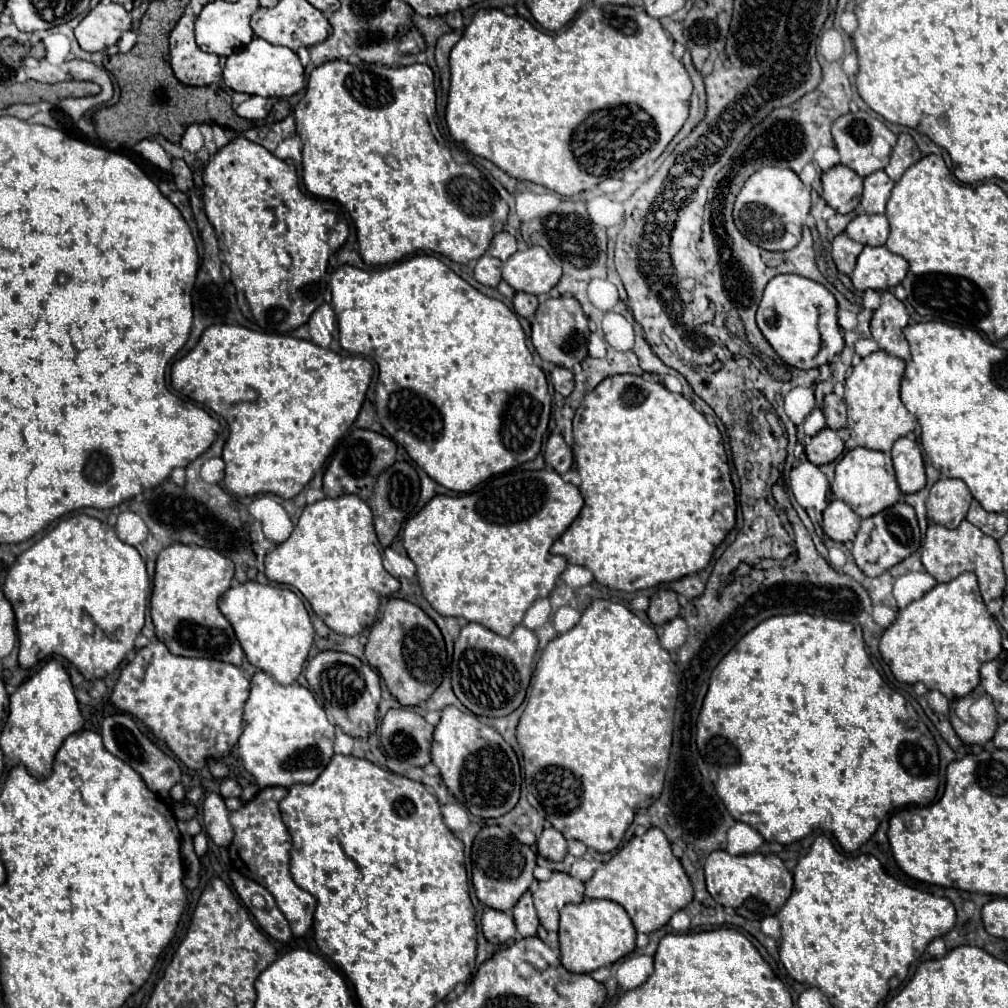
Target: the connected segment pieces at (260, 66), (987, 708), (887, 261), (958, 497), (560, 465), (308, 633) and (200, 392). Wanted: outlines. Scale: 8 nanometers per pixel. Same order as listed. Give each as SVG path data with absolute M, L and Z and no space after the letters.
M254 37L250 45L228 57L222 77L230 89L260 97L290 97L304 87L304 67L298 55L288 47L272 45L260 37Z
M986 693L978 695L978 701L970 707L970 715L972 715L974 723L972 725L966 725L952 711L950 713L950 723L952 723L954 731L958 733L958 737L964 743L968 743L968 745L972 745L972 743L984 745L986 741L990 741L994 737L996 727L998 727L998 713L994 709L992 699Z
M864 247L852 273L852 283L858 291L896 287L908 273L908 261L886 247Z
M940 479L932 485L926 501L929 519L948 529L956 529L966 517L972 495L960 479Z
M552 433L546 441L546 449L544 449L544 459L546 463L560 475L564 475L570 467L572 467L572 449L564 443L560 433Z
M246 581L230 587L218 599L218 607L232 623L250 665L272 675L280 685L290 685L298 679L312 647L314 627L302 599L294 591L262 585L258 581Z
M210 325L200 341L196 343L196 347L182 357L180 361L176 361L172 365L172 387L176 392L181 393L186 398L195 403L206 405L212 411L216 411L218 415L222 415L228 425L230 425L230 437L224 445L224 453L222 459L226 463L226 477L224 477L224 485L230 493L238 495L238 497L252 497L252 495L260 495L260 493L274 493L282 499L292 499L296 497L304 485L314 477L314 473L318 469L322 469L327 460L334 452L334 449L341 441L346 431L350 429L350 425L356 421L356 415L362 407L362 401L366 397L366 389L370 385L372 379L372 363L366 361L364 357L342 357L330 349L322 349L312 341L304 341L304 339L294 339L290 334L268 333L265 331L254 331L242 325Z

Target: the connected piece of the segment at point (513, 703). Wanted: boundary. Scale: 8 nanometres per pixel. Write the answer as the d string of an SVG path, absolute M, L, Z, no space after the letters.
M468 623L462 627L460 637L454 643L452 657L452 689L456 697L474 715L504 717L520 707L524 701L530 677L532 661L538 647L538 637L524 625L518 625L510 637L500 637L480 623Z

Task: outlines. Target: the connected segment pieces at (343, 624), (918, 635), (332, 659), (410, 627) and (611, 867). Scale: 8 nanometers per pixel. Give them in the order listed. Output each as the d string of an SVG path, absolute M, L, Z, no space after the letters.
M344 495L336 499L322 499L312 505L306 505L292 535L276 545L266 555L266 577L276 583L296 587L312 605L312 611L336 633L340 635L358 635L366 627L372 627L380 607L382 595L392 595L400 589L400 581L392 577L382 567L382 553L378 547L378 537L374 533L372 511L358 495Z
M962 573L948 583L938 583L922 599L898 611L898 619L880 639L882 659L902 683L924 683L956 701L972 693L980 683L980 665L1002 652L1002 637L996 619L988 613L978 591L976 575Z
M322 651L308 661L306 679L322 707L330 711L330 719L340 725L348 735L368 739L376 731L374 713L380 701L380 677L378 673L362 663L358 657L340 651Z
M393 597L383 599L387 600L384 615L368 635L366 659L380 673L388 691L400 701L400 705L418 705L442 683L446 645L438 625L418 605Z
M652 827L644 835L632 837L610 861L596 869L592 879L586 881L586 897L620 903L628 911L636 931L652 933L694 899L694 889L680 859L674 857L666 835L658 827Z

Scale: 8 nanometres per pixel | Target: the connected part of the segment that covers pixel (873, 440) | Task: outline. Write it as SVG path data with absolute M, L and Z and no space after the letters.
M876 351L868 357L862 357L858 365L852 367L852 373L846 377L846 405L848 405L848 429L856 445L866 449L876 449L890 453L896 439L908 435L916 427L916 417L900 401L900 381L904 375L904 361Z

